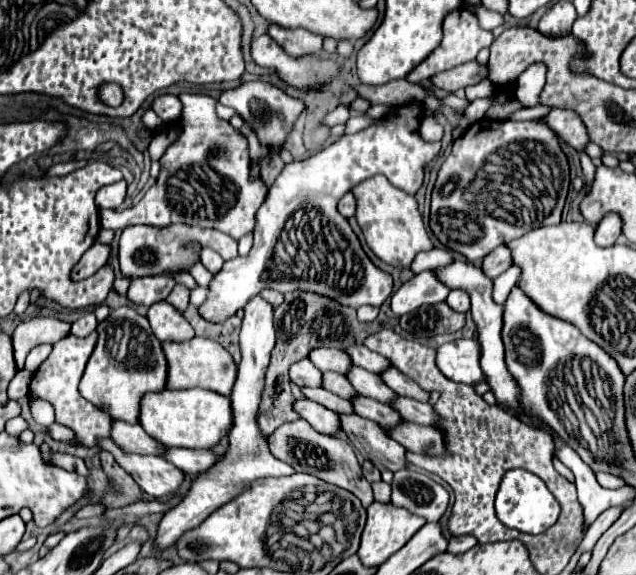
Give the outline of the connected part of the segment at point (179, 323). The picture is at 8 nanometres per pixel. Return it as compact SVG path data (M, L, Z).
M167 301L151 305L147 319L151 323L155 337L163 343L165 341L183 343L183 341L191 341L195 337L195 331L189 325L189 321Z

